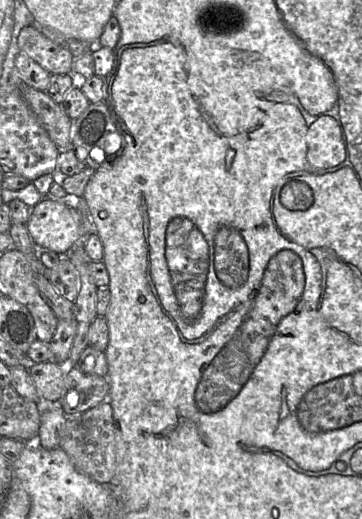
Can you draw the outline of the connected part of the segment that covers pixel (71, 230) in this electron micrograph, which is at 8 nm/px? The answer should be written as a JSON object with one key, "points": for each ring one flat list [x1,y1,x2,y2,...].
{"points":[[43,197,30,210,30,217,25,224,38,249,48,249,59,255,67,255,74,249,75,243,81,237,81,215,75,208,64,203]]}

